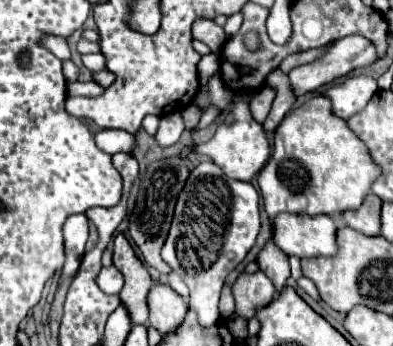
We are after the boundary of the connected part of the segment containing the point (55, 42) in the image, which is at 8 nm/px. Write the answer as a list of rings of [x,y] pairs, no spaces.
[[[48,35],[48,37],[44,37],[44,47],[46,49],[50,49],[58,59],[70,59],[70,49],[68,49],[68,43],[66,43],[66,39],[62,39],[62,37],[54,37],[54,35]]]

